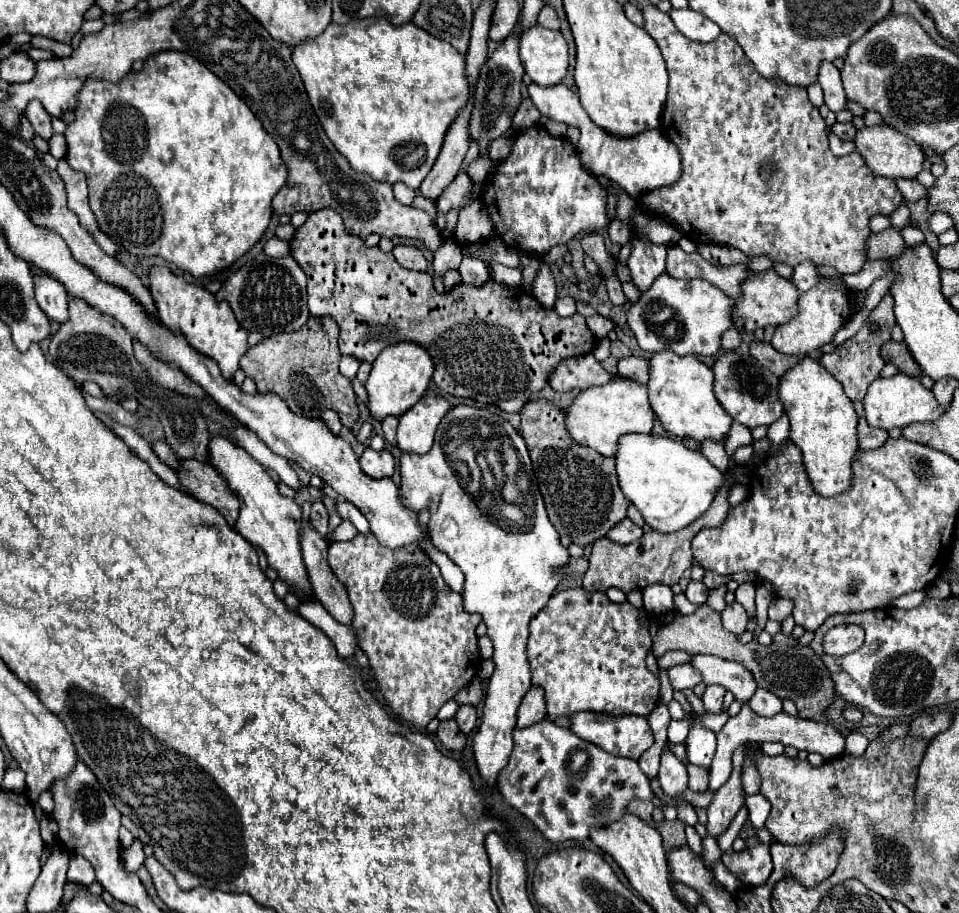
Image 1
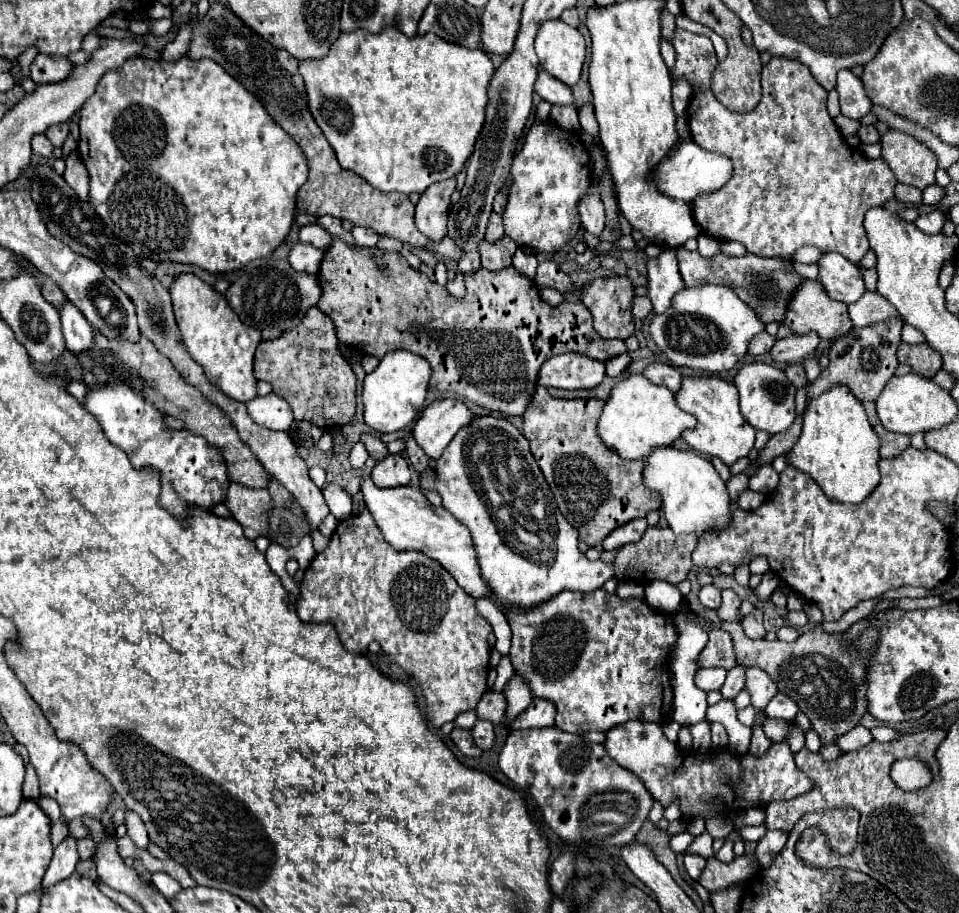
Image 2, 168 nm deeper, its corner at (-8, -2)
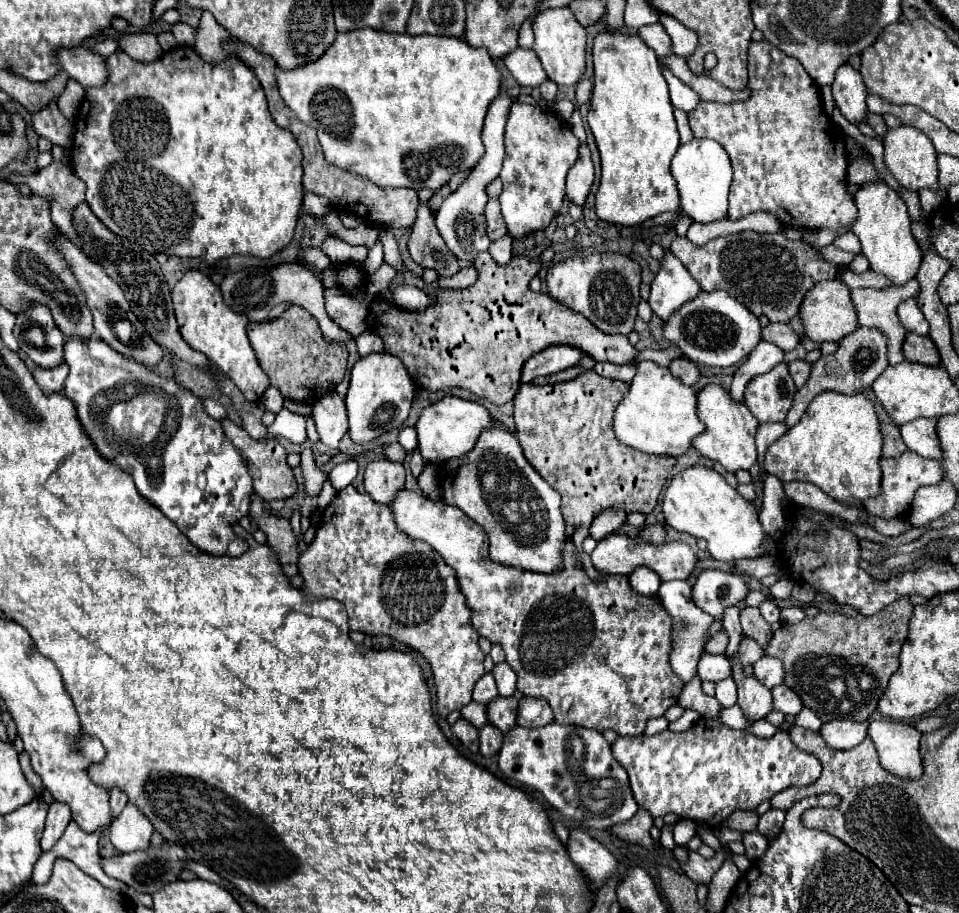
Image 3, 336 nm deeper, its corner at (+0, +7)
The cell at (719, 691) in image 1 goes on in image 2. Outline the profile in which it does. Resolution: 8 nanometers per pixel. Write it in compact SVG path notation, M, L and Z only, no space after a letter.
M736 665L728 671L726 683L720 689L724 699L734 699L742 689L744 689L744 679L746 679L746 667L744 665Z

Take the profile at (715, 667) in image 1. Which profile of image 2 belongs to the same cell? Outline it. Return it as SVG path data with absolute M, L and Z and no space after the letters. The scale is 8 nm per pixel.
M758 667L748 669L748 679L746 679L746 689L752 697L752 705L756 709L764 709L768 701L778 693L776 683L770 679L770 675Z

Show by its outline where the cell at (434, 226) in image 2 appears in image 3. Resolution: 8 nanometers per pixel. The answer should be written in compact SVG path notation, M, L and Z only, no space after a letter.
M430 200L418 204L408 250L414 262L424 268L434 268L440 276L454 276L460 270L456 256L448 250L442 236L438 234L434 212L430 210Z

